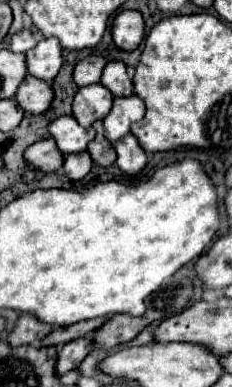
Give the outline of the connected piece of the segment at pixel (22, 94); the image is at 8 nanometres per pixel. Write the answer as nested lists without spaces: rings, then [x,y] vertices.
[[[26,76],[16,92],[16,100],[28,114],[42,114],[52,104],[52,86],[34,76]]]

